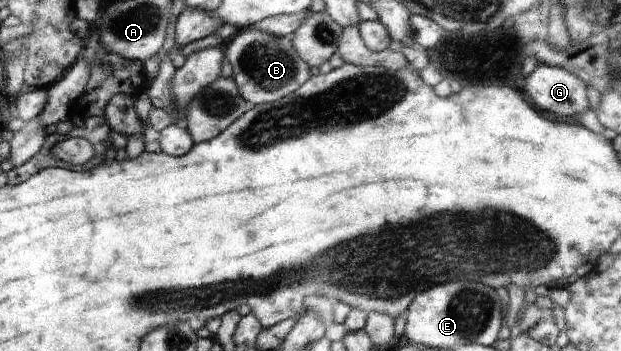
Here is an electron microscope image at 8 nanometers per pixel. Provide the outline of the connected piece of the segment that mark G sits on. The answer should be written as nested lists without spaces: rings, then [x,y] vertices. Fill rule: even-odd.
[[[539,64],[525,77],[525,93],[547,113],[559,117],[576,117],[589,107],[587,86],[563,68]]]

